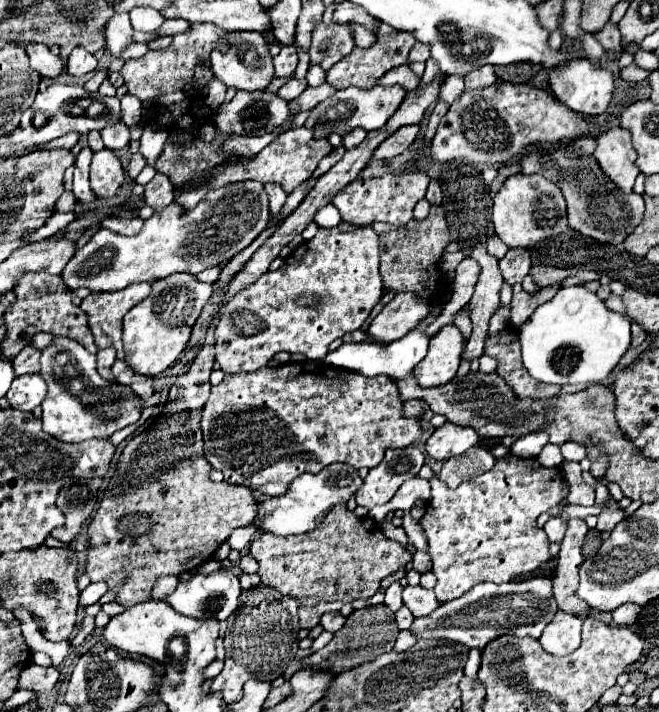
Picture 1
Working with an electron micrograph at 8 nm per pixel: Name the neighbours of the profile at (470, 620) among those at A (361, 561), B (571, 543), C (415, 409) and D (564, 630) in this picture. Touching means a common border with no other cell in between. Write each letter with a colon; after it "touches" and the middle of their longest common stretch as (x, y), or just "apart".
A: apart
B: touches (553, 593)
C: apart
D: touches (547, 624)

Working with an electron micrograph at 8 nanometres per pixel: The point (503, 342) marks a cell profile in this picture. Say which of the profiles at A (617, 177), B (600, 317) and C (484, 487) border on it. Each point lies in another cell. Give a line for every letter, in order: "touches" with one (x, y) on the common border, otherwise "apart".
A: apart
B: touches (527, 369)
C: apart

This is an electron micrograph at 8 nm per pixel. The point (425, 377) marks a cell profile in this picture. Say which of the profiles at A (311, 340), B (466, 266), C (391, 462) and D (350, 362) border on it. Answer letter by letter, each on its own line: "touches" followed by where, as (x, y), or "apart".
A: apart
B: touches (439, 328)
C: apart
D: touches (425, 354)

